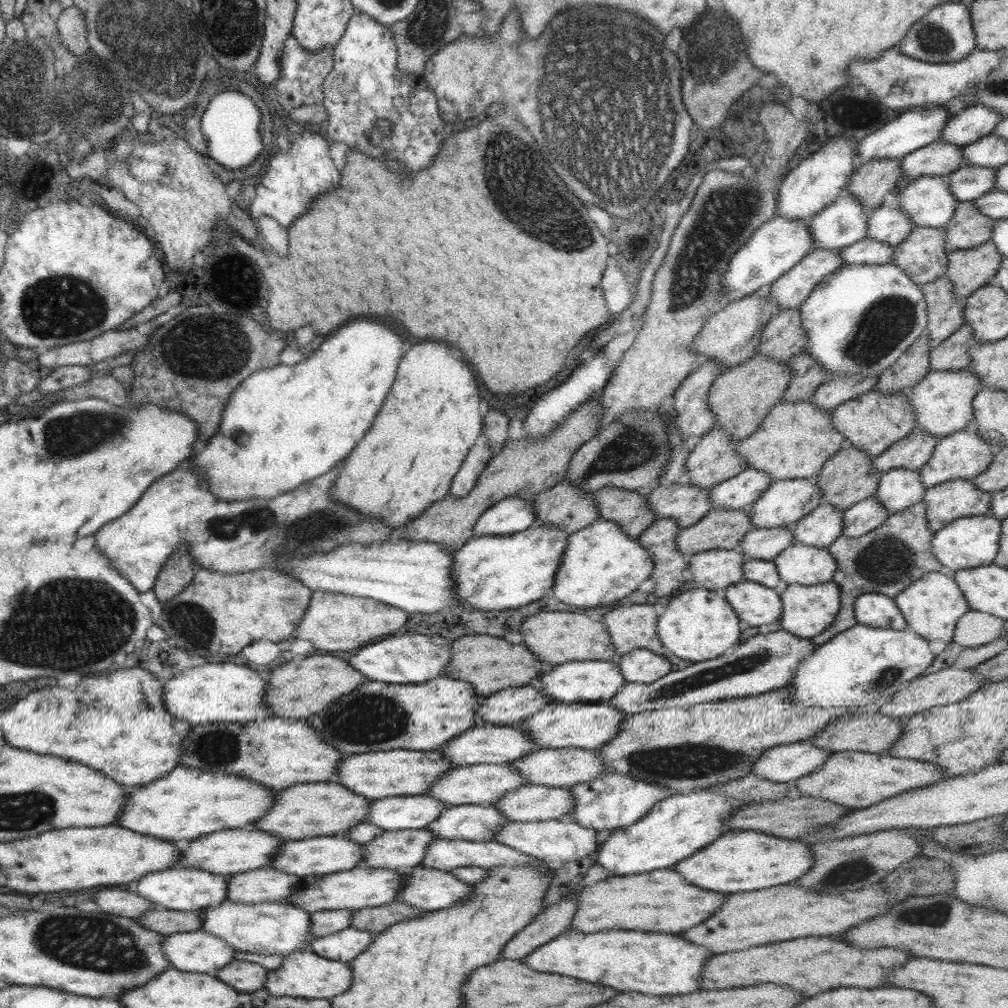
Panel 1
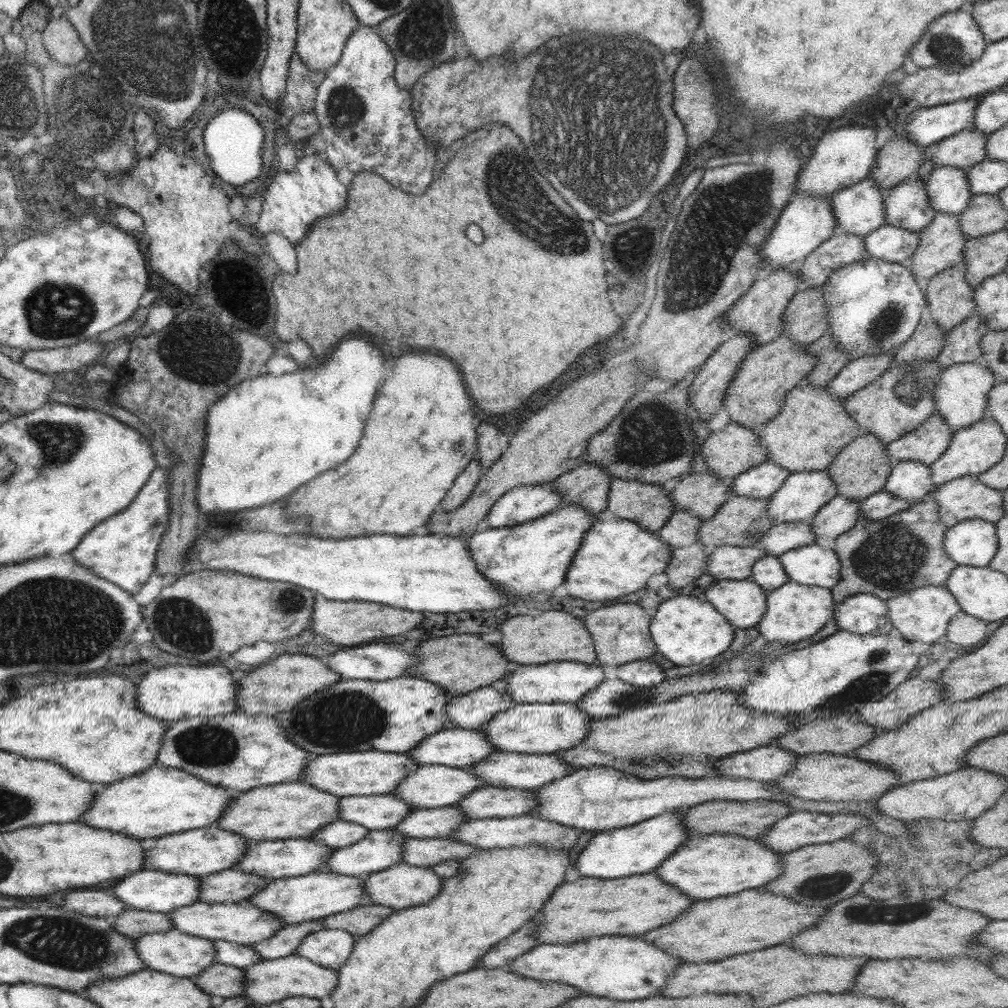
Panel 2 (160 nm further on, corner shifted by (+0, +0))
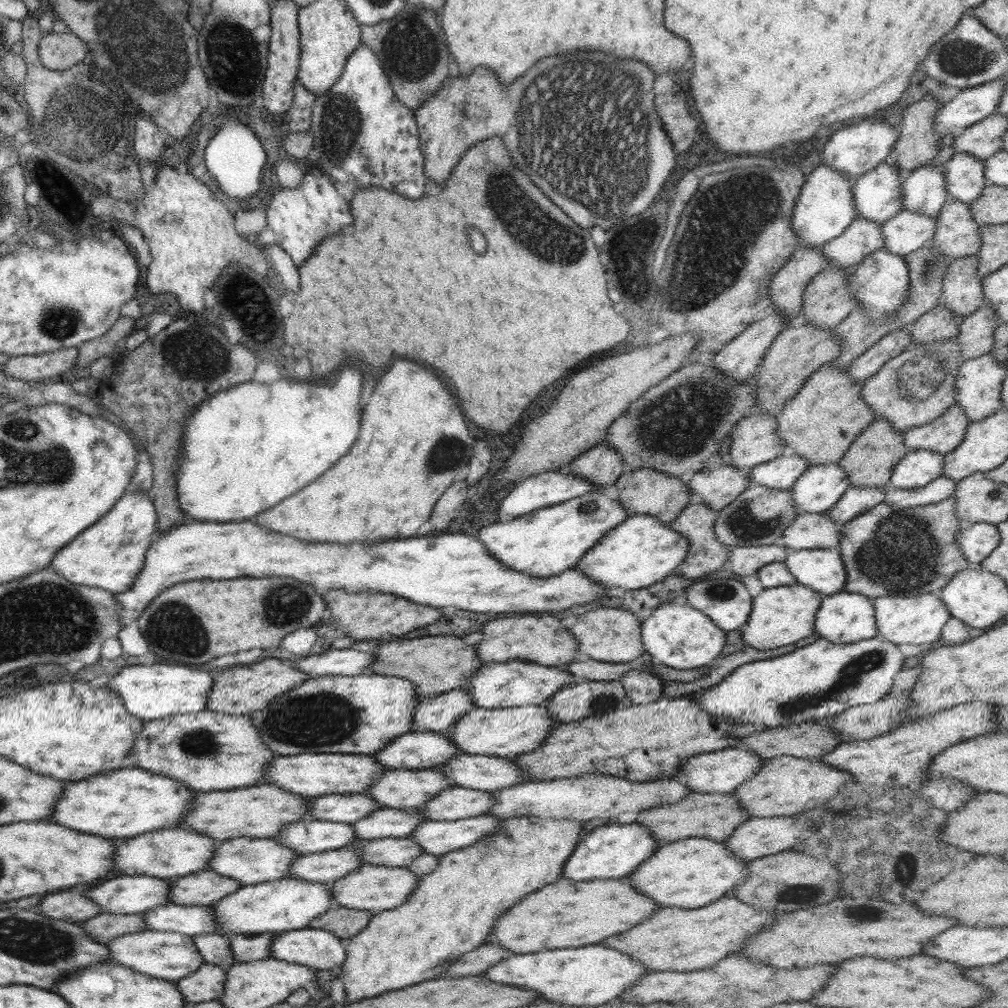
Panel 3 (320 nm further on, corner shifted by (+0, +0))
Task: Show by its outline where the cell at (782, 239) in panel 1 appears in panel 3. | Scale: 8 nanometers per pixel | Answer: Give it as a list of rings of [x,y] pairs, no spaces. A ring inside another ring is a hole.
[[[820,164],[806,176],[805,183],[802,185],[793,210],[792,228],[801,240],[799,246],[820,250],[823,244],[843,234],[857,217],[850,178],[834,168]]]

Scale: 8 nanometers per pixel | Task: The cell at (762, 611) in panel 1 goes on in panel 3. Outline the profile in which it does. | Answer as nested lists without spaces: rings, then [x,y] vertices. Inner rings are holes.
[[[708,576],[686,589],[686,602],[727,632],[747,624],[753,598],[742,581]]]

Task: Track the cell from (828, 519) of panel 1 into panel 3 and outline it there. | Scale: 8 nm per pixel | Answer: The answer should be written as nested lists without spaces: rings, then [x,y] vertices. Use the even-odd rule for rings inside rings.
[[[850,485],[840,500],[828,511],[838,527],[865,513],[877,504],[885,502],[884,487],[857,487]]]

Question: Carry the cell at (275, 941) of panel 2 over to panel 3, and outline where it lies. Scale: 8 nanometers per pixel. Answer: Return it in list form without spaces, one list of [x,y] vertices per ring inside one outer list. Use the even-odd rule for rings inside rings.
[[[274,932],[257,935],[235,935],[231,937],[230,948],[236,963],[262,960],[271,956]]]

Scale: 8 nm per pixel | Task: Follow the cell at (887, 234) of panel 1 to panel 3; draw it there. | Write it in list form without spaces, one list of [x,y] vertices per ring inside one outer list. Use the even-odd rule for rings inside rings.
[[[924,165],[904,175],[901,186],[903,208],[915,213],[937,217],[949,192],[944,182],[943,166]]]

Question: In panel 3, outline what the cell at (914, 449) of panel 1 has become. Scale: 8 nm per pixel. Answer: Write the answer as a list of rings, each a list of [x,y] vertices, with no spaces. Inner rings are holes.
[[[952,405],[932,422],[906,429],[902,433],[903,441],[909,450],[928,449],[944,456],[964,440],[969,423],[964,409]]]

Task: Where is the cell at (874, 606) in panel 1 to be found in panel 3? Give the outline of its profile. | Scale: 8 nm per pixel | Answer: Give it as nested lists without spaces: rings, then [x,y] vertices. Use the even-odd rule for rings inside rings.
[[[842,590],[840,593],[826,595],[823,598],[820,612],[816,612],[815,636],[834,644],[850,644],[858,640],[878,637],[876,626],[876,611],[872,600],[865,595]]]

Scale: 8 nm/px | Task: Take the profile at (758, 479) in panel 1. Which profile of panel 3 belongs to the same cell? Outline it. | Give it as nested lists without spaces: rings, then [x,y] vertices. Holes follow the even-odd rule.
[[[790,452],[756,465],[748,476],[757,485],[788,491],[810,465],[803,456]]]

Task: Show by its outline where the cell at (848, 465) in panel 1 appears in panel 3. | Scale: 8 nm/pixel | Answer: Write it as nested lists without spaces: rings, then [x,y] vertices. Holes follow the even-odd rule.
[[[884,418],[872,421],[848,447],[837,464],[848,475],[851,485],[857,487],[884,487],[889,483],[894,467],[907,453],[909,448],[904,444],[902,433]]]

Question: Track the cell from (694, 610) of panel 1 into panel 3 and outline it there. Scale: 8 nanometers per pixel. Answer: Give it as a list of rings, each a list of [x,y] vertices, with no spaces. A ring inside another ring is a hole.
[[[666,603],[656,608],[656,610],[652,612],[652,615],[642,622],[641,639],[644,645],[644,651],[646,651],[656,663],[674,669],[700,669],[705,668],[719,659],[726,644],[726,631],[718,628],[718,626],[712,623],[710,617],[688,604],[685,606],[675,606],[672,603]]]

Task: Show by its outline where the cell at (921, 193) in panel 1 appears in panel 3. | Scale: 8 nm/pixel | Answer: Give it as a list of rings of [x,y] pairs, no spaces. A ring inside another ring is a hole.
[[[954,153],[942,170],[952,199],[969,205],[978,200],[984,187],[984,162],[968,153]]]

